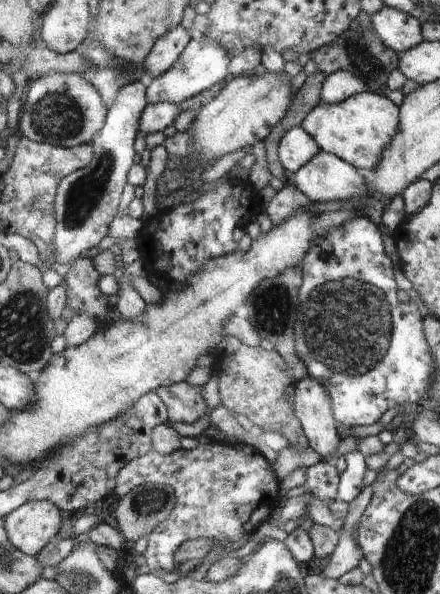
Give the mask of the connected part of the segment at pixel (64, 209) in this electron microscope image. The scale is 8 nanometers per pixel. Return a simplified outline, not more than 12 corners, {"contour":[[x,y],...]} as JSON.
{"contour":[[120,90],[94,158],[55,192],[46,263],[98,246],[118,212],[148,104]]}

